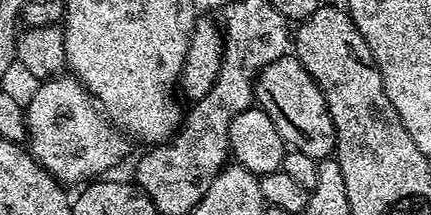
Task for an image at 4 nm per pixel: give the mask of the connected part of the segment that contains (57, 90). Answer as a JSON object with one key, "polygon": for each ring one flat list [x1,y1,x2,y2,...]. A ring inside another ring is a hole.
{"polygon":[[56,76,43,86,25,106,29,149,34,158,64,184,86,183,111,170,127,154,128,139,107,121,94,98,73,76]]}

